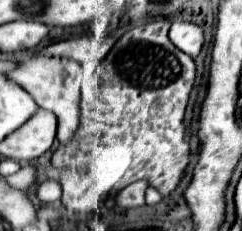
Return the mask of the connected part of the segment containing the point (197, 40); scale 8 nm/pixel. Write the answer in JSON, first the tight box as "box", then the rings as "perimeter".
{"box":[169,20,203,58],"perimeter":[[[175,20],[169,30],[169,40],[187,56],[195,58],[203,46],[203,30],[197,24]]]}

